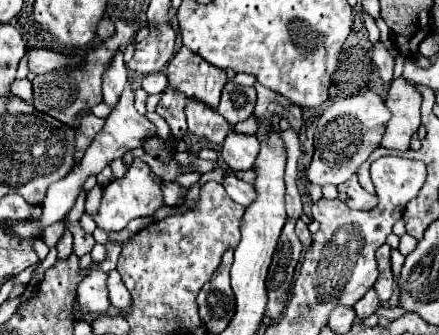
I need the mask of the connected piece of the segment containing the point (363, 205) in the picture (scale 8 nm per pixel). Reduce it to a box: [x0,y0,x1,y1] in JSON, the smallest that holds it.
[338,174,378,210]

